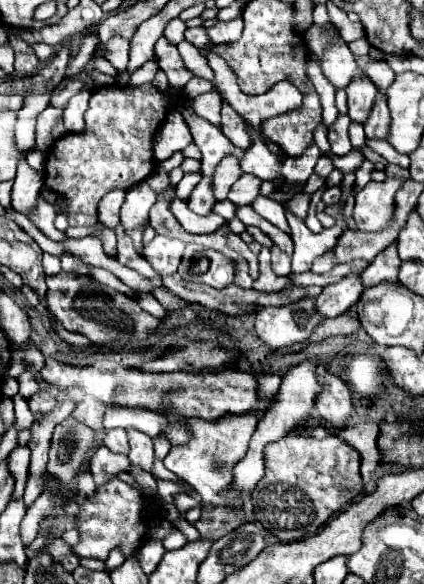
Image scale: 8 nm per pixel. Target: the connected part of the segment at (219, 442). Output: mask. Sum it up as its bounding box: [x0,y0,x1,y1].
[164,413,258,511]

